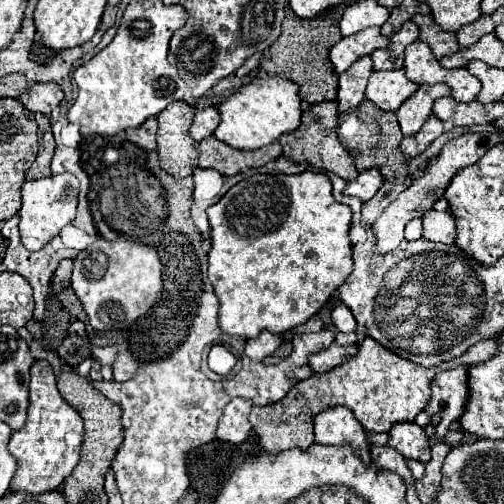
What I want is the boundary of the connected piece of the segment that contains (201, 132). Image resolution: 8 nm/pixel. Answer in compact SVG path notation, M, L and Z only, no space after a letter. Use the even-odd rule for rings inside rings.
M216 107L198 109L194 115L194 121L192 121L192 127L190 127L190 137L194 141L202 141L214 133L218 123L220 123L220 115L218 115Z

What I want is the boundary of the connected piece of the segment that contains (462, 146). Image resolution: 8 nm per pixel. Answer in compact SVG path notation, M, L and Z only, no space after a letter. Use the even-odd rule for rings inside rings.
M468 133L468 135L462 135L462 137L458 137L458 139L448 141L448 143L442 147L438 159L434 159L434 161L430 163L430 167L428 167L428 171L424 173L424 177L416 179L406 191L402 191L402 195L400 195L396 201L392 201L390 207L384 209L382 215L372 223L372 231L374 231L374 235L376 235L376 249L378 249L376 253L388 253L388 251L396 249L396 247L400 245L400 241L404 239L404 227L406 227L406 223L408 223L410 219L414 219L414 217L422 217L426 211L432 209L434 201L444 195L444 191L446 191L450 179L456 175L456 171L474 165L480 157L486 155L486 151L488 151L490 147L494 147L494 145L500 143L500 141L502 141L502 139L500 139L498 133Z

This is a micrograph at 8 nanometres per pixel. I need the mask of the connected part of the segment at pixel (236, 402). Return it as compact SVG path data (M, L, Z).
M232 399L226 409L224 415L220 417L218 423L218 439L220 441L230 441L230 443L242 443L248 435L250 435L250 421L248 421L248 413L252 409L252 403L248 399Z

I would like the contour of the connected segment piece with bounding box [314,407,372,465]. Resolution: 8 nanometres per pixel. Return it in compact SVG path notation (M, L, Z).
M334 407L322 411L314 419L314 433L318 445L350 445L364 465L372 463L368 435L350 409Z

